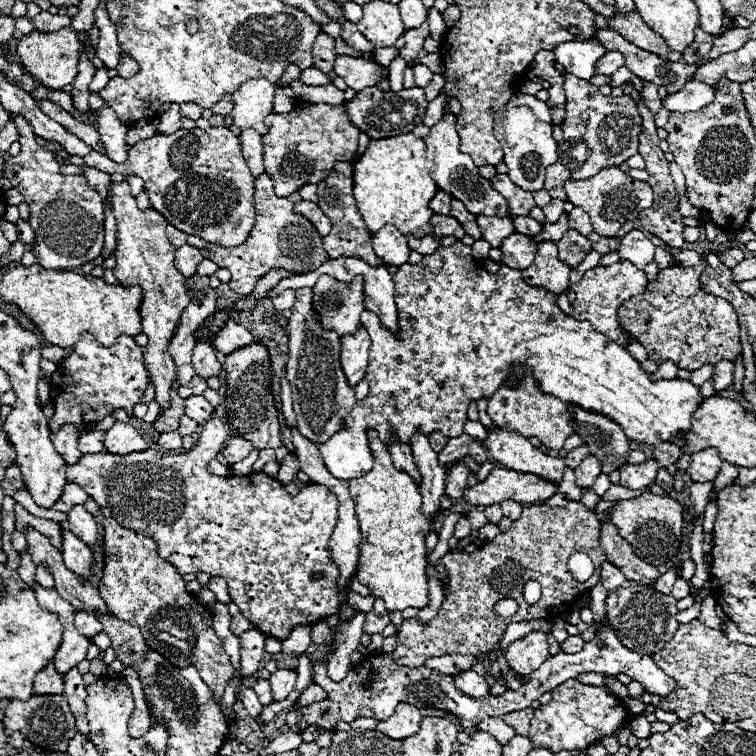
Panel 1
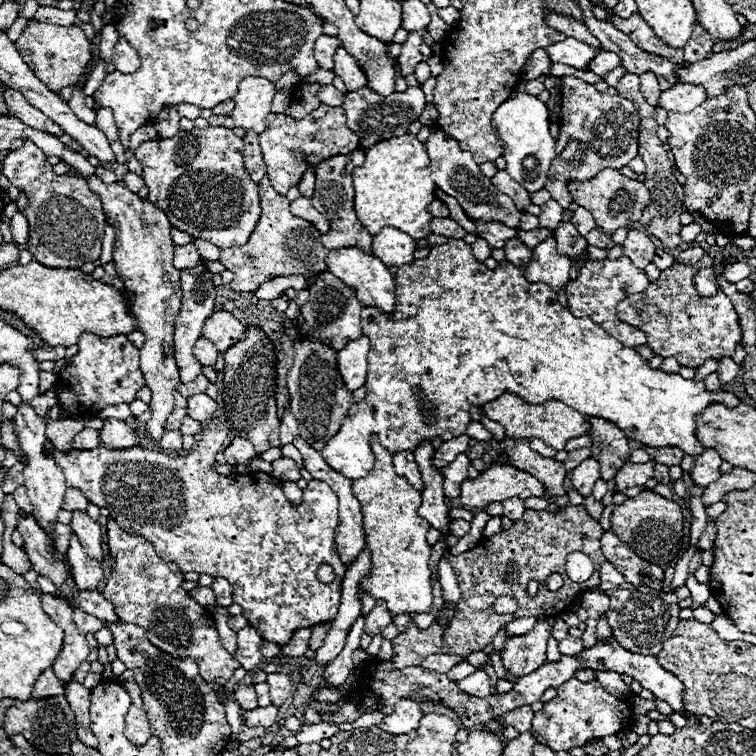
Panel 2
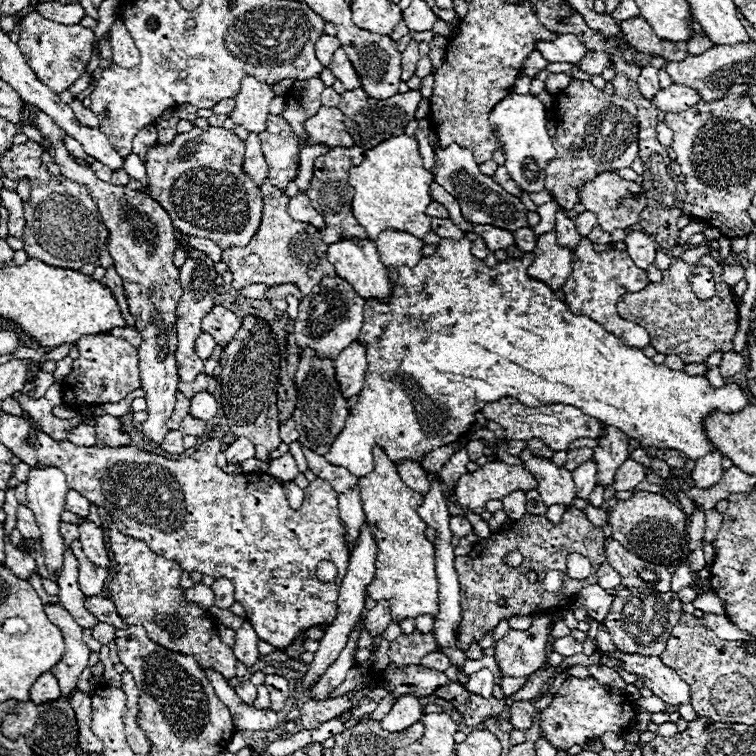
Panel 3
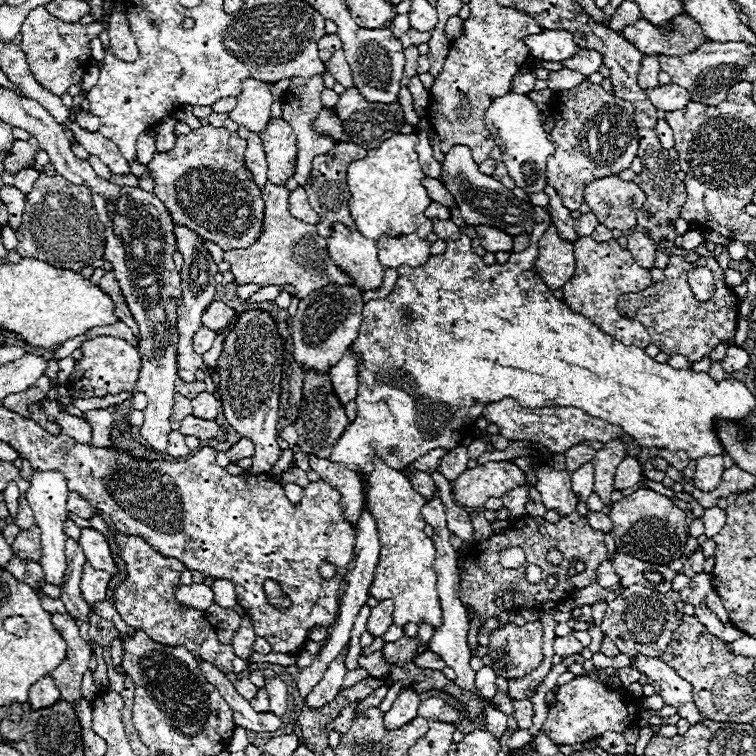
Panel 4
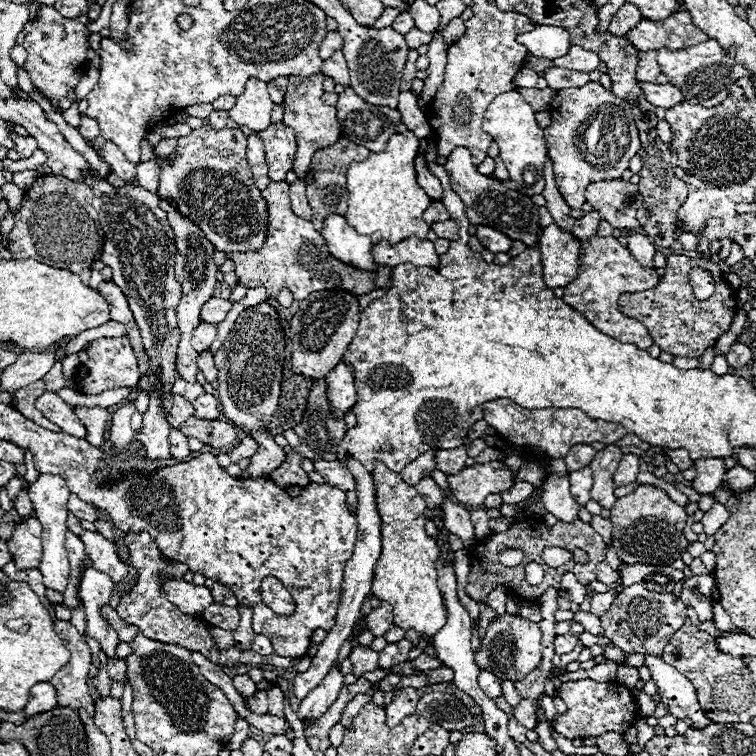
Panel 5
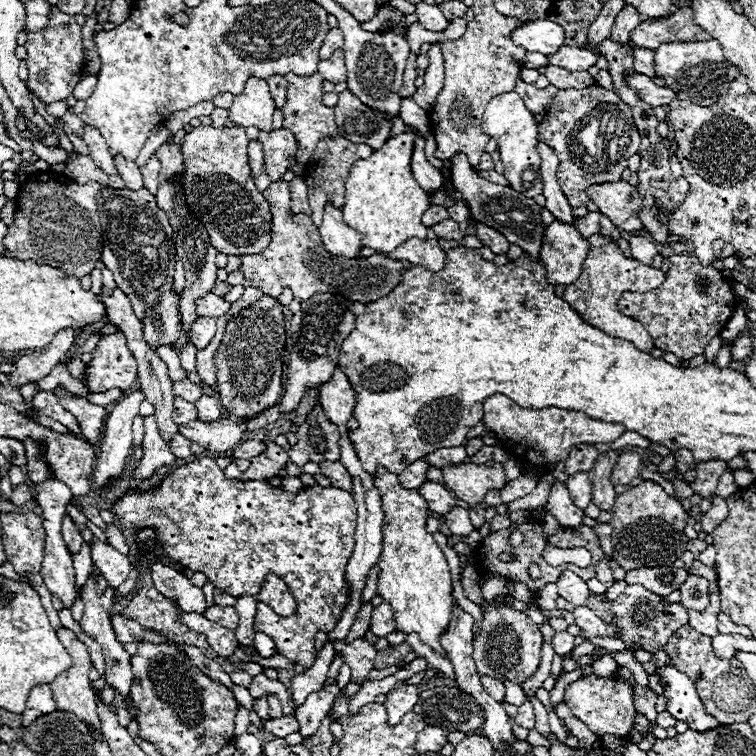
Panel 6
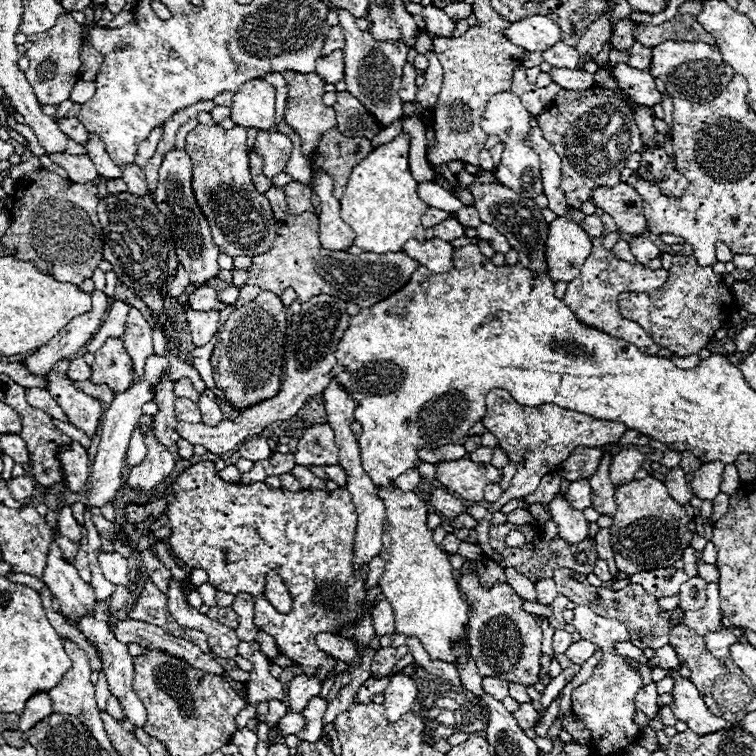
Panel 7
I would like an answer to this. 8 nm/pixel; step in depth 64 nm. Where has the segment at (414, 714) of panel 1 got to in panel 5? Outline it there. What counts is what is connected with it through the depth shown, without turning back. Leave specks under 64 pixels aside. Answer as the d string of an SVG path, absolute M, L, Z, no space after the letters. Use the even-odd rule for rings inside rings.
M398 688L394 690L392 702L386 706L386 724L388 726L398 726L408 714L416 712L418 704L418 692L416 688Z

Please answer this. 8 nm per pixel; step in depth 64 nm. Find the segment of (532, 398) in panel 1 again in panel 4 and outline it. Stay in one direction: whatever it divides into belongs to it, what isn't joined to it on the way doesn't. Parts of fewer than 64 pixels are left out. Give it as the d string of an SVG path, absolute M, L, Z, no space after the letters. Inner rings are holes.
M504 398L498 402L490 402L484 406L484 418L490 424L496 424L500 428L500 434L506 440L514 440L514 442L538 442L544 448L548 448L552 454L564 454L570 446L580 444L580 442L610 442L614 438L624 436L624 430L616 424L608 424L604 420L592 418L586 412L582 412L580 408L522 408L516 400L512 398ZM552 418L562 418L562 422L554 422Z

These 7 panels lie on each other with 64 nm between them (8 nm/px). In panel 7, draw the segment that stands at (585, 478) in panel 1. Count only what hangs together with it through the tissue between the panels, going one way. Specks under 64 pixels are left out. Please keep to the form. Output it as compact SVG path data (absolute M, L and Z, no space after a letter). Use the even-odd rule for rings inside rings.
M588 480L570 482L566 500L568 500L570 506L576 508L576 510L584 510L584 508L592 506L592 502L590 502L590 482L588 482Z

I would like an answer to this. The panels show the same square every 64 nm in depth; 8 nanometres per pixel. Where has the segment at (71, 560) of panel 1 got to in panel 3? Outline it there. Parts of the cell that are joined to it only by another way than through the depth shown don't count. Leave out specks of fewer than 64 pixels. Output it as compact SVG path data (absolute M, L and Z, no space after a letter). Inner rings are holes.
M78 540L72 542L72 550L74 550L74 554L80 562L80 570L78 570L80 590L84 592L84 596L102 596L104 584L106 584L106 578L108 578L108 570L92 566L92 562L88 562L88 558L84 556Z

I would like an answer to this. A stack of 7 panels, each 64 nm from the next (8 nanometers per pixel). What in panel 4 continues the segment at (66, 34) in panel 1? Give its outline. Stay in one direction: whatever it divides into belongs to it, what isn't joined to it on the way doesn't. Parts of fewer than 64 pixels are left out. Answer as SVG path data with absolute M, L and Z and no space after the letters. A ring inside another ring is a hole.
M44 6L34 8L24 20L24 26L20 30L22 34L20 48L28 56L28 66L36 82L56 96L66 94L68 88L72 84L78 84L86 74L88 58L90 58L88 42L94 36L98 36L102 30L104 30L104 24L100 20L84 26L80 22L62 22L60 18L52 16Z

